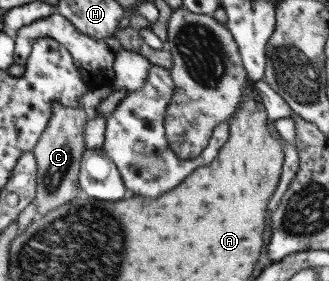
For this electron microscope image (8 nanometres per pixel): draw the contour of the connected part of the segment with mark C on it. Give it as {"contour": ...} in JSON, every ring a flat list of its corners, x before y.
{"contour":[[54,103,51,111,45,130,31,150,36,159,36,193,33,202,36,206,35,217,81,196,77,176,85,148,83,127,89,120,89,112,80,107,56,106]]}

